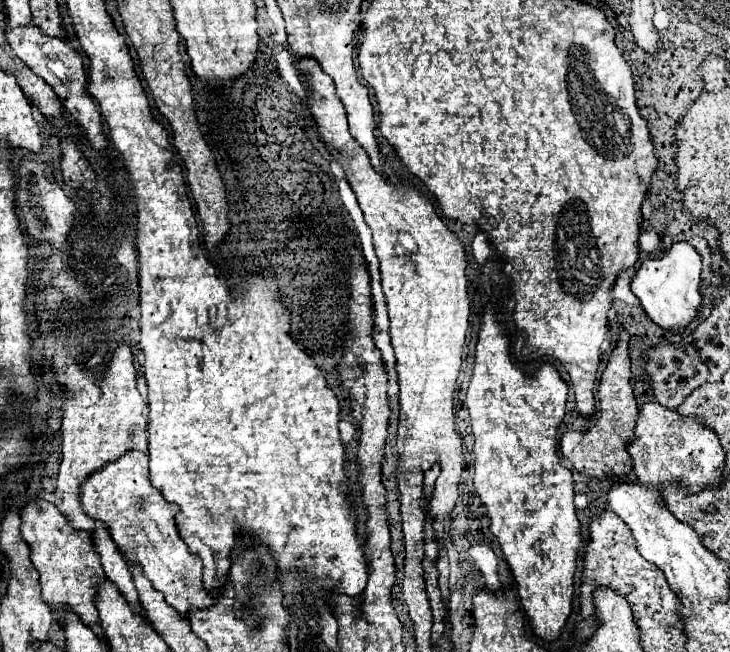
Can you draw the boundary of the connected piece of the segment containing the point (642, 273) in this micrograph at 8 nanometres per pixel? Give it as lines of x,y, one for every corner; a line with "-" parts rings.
676,242
668,252
650,258
640,266
640,270
632,280
632,292
638,296
644,312
654,324
664,328
666,332
682,334
702,308
700,272
702,272
700,254
688,242

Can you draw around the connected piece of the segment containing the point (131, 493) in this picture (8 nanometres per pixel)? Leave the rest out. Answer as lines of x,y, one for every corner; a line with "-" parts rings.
128,452
126,456
122,456
122,460
116,460
114,464
106,464
106,468
96,472
94,476
90,476
82,484
82,494
80,496
82,496
84,512
92,520
100,520
100,522
106,524
106,528
108,528
114,544
118,546
118,550
130,562
134,562
142,568
144,576
152,582
152,586
158,592
164,594
166,602
182,618
188,618
194,608
202,610
202,608
212,606
212,598
208,594
202,594
202,590
204,590
204,586
202,586
202,560
198,560
198,556
190,554
190,550
186,548
186,544
178,536
178,528
176,528
176,522
174,522
174,516
178,514
178,506
166,504
166,500
162,498
158,488
152,486
150,478
148,478
148,456
146,454

